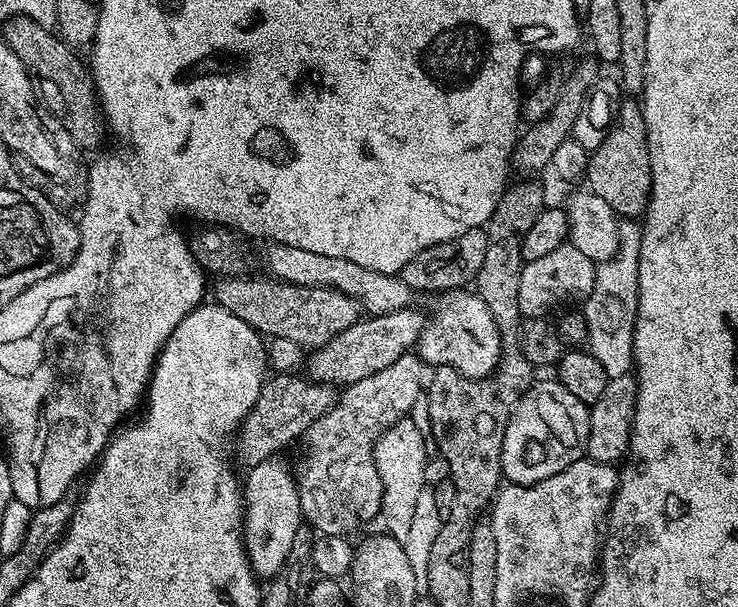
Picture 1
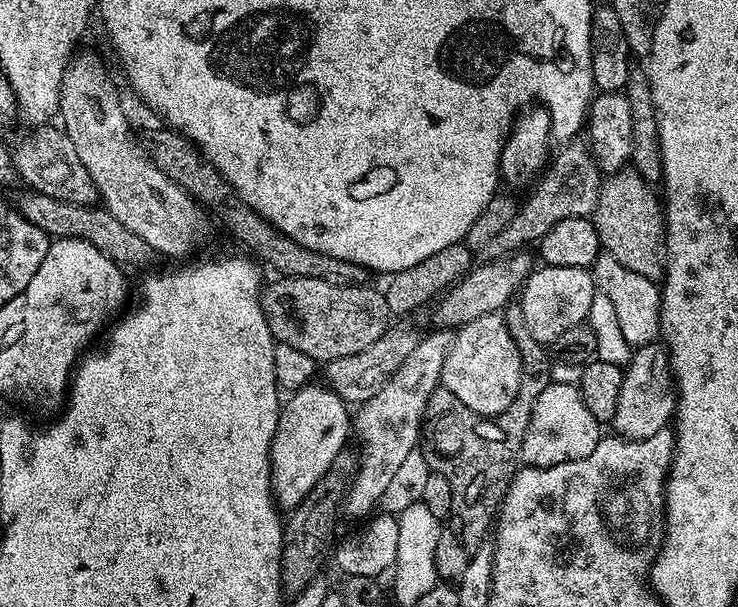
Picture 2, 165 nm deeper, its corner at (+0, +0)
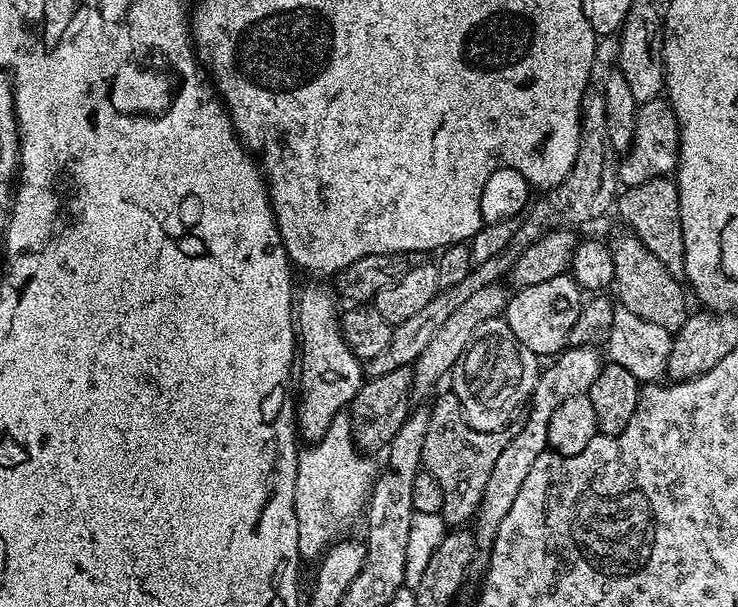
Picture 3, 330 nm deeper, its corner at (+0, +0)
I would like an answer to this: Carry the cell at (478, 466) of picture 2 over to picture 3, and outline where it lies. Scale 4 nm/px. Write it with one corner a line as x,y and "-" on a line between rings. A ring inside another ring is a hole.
450,390
430,404
426,442
422,442
422,468
442,486
442,510
445,525
464,526
475,517
482,502
482,490
490,479
490,470
498,462
498,454
506,446
508,436
504,432
474,430
464,419
458,398

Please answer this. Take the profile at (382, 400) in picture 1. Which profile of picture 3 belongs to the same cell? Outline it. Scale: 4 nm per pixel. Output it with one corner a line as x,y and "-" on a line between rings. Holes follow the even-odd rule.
497,282
487,285
482,290
475,291
462,306
454,310
450,318
442,323
442,326
438,326
430,344
422,350
415,363
411,365
412,392
415,395
426,395
435,386
436,380
442,379
443,376
445,379
474,338
474,330
478,330
478,326
482,326
482,322
499,317
507,309
510,292
509,289
504,289
502,285
503,283

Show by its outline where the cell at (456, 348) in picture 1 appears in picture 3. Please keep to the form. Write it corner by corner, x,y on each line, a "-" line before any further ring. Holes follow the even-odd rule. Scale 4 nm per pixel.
493,318
474,330
474,338
450,373
450,391
458,398
464,419
471,428
504,432
507,424
512,419
515,421
521,409
532,399
541,371
541,361
529,348
522,346
522,342
518,342
507,319

